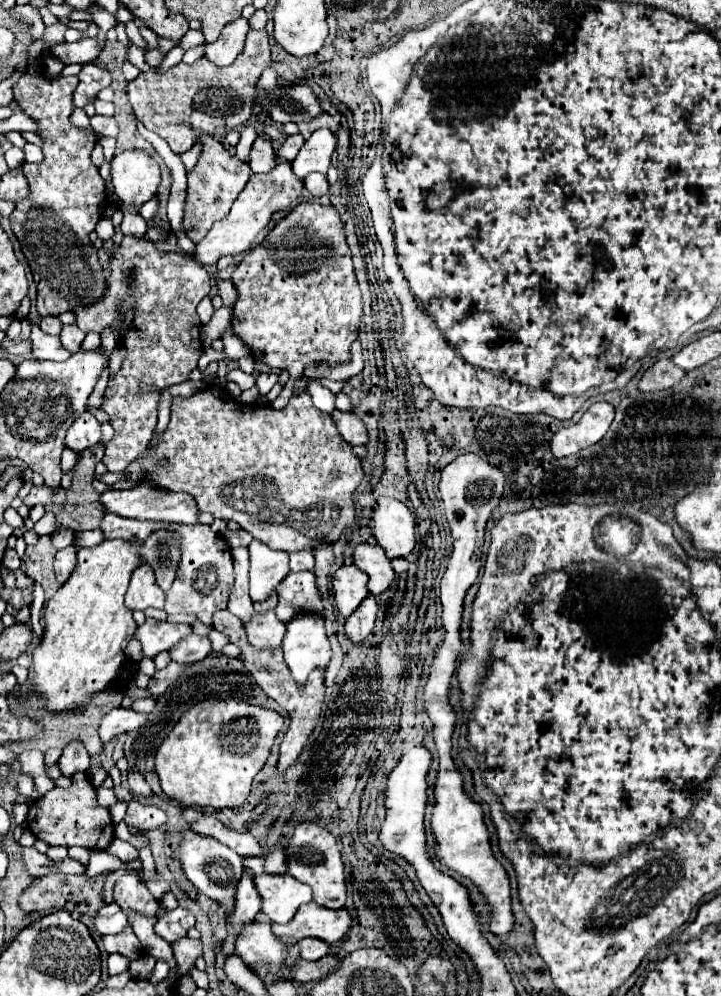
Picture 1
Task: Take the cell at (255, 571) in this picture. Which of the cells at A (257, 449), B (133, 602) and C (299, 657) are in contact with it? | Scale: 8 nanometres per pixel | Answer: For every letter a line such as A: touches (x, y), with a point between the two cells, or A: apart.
A: touches (269, 546)
B: apart
C: apart

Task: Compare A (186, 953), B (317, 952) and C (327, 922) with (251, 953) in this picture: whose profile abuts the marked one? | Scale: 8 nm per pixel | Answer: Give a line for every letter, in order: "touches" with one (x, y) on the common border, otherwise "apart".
A: apart
B: touches (298, 950)
C: touches (278, 939)

